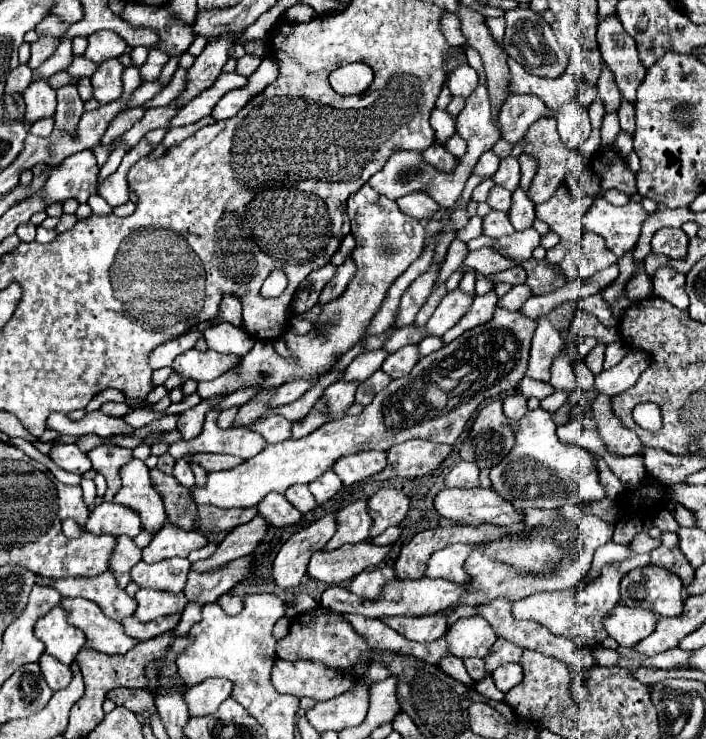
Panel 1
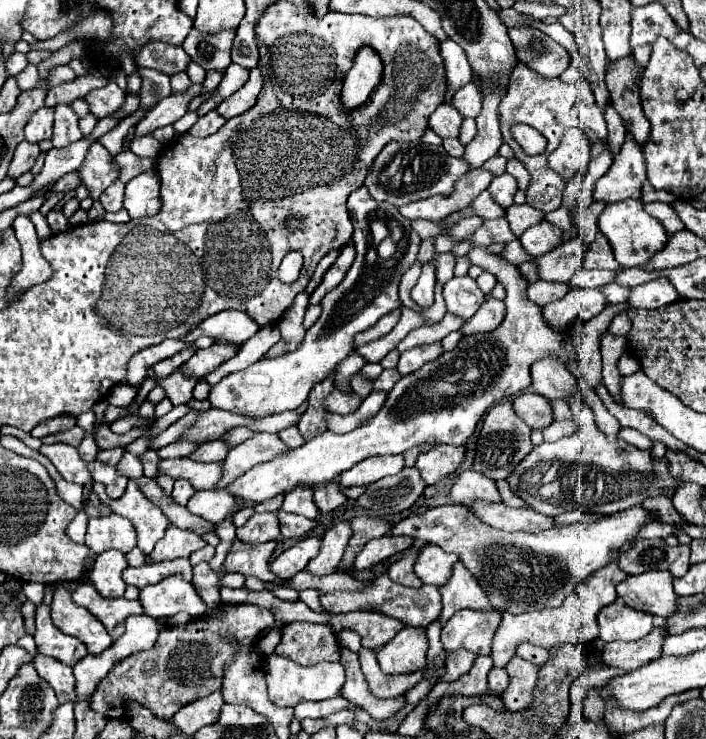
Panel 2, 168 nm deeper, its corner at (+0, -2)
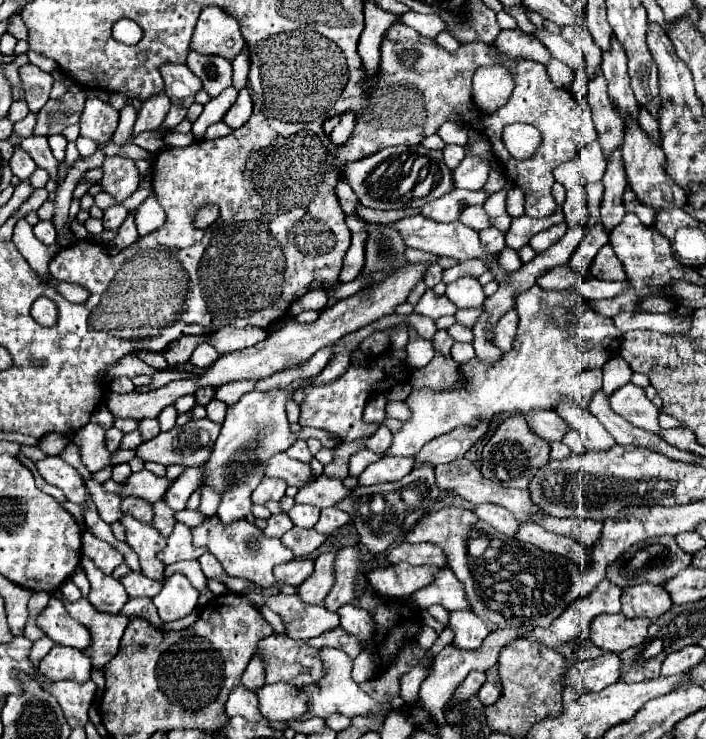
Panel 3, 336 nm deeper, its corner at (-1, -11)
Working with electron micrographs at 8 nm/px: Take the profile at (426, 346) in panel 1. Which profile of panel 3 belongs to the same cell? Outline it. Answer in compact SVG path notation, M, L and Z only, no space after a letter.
M454 342L454 346L452 346L452 358L454 358L456 362L468 362L470 358L474 358L474 348L472 348L472 344Z

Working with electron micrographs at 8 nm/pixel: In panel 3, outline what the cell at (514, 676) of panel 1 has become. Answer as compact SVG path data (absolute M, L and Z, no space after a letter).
M486 682L486 684L480 688L478 698L480 698L480 702L482 702L484 706L494 704L494 702L500 698L500 686L494 684L494 682Z

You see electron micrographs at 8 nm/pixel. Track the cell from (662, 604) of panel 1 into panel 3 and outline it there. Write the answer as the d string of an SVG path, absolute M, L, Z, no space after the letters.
M650 582L630 586L622 592L622 614L634 618L634 616L646 616L650 620L660 618L666 614L672 606L672 600L664 586L656 586Z

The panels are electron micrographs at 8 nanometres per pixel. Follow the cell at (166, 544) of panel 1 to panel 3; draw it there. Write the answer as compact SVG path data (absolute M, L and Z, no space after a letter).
M178 522L174 526L174 532L168 536L166 548L158 554L158 558L164 564L174 564L178 560L198 560L204 552L206 552L206 548L196 548L192 544L192 532L190 532L190 528Z

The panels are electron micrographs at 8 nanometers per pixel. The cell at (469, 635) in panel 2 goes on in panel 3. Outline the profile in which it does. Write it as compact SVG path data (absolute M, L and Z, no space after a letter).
M452 612L450 614L450 628L454 632L452 646L460 650L478 650L484 642L484 638L490 634L486 624L474 616L474 612Z

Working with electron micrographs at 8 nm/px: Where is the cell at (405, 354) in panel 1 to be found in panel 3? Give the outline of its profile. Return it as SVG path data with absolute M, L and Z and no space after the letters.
M438 330L436 334L434 334L434 338L432 338L432 346L434 346L434 352L436 354L442 354L442 356L450 356L450 348L452 348L452 344L454 344L454 340L448 336L448 332L446 330Z

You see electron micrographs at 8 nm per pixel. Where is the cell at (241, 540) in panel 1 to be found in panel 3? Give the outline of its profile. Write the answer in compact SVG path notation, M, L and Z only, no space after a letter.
M282 512L282 514L270 516L268 524L266 524L266 528L262 532L264 532L264 536L270 536L270 538L282 538L292 526L294 526L292 520Z

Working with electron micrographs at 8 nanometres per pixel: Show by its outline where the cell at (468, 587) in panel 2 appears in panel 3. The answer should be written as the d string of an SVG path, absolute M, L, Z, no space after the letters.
M444 568L442 572L438 572L434 584L418 590L414 594L414 600L423 610L435 604L442 605L448 612L470 610L470 602L466 598L464 586L454 576L454 572L450 572L450 568Z

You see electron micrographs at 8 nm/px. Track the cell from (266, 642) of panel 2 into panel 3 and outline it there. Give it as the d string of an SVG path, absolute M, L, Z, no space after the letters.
M256 654L256 656L248 662L248 666L246 666L244 674L242 674L242 684L246 684L246 688L258 690L258 688L264 686L264 682L266 682L266 674L264 674L262 656Z

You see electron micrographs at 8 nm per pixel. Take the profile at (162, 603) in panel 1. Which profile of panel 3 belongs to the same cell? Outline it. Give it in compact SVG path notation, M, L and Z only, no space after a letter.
M174 574L164 580L160 594L152 598L162 622L172 622L190 614L198 604L198 592L184 574Z

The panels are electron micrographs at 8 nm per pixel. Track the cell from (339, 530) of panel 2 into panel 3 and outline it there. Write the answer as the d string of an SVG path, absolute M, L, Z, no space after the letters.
M336 550L324 552L316 558L316 568L310 578L306 578L298 586L298 596L302 596L304 602L310 604L322 604L326 594L334 586L334 560L336 560Z

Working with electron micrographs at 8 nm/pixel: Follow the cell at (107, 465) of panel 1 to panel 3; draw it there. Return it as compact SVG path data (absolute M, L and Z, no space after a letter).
M88 480L86 482L86 488L88 492L92 494L92 500L98 508L98 514L104 522L112 524L112 522L118 522L118 516L122 516L122 510L120 510L120 502L122 498L118 494L112 494L112 492L106 492L102 484L98 484L96 480Z

